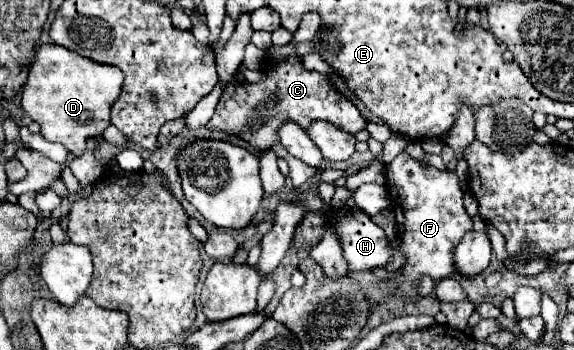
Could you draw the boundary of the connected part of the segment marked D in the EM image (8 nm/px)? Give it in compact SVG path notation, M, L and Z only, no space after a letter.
M45 44L39 46L35 52L35 62L29 66L29 78L23 86L23 100L21 108L27 116L41 124L41 134L47 142L63 144L73 156L81 156L85 152L87 138L101 138L103 130L111 124L111 108L119 98L123 88L123 72L115 66L103 66L85 56L79 56L63 46Z

